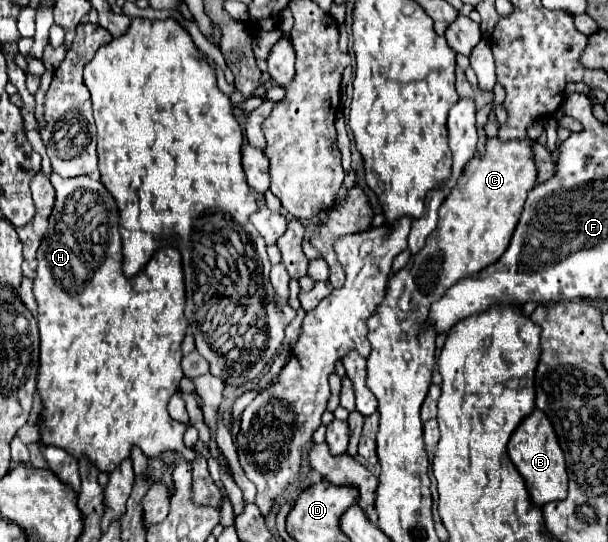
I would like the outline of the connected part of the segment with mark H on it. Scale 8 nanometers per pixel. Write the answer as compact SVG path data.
M51 174L49 178L57 198L49 218L49 234L37 252L39 266L33 282L41 336L37 372L37 392L43 406L39 412L41 444L63 448L77 460L85 456L99 472L107 474L131 456L133 446L139 446L145 458L175 450L192 462L196 452L183 444L183 434L189 424L175 422L167 412L167 402L183 378L181 340L187 330L187 320L183 314L185 286L181 256L175 248L167 246L151 258L145 270L127 280L121 270L119 210L101 180L89 176L67 180L59 174Z

